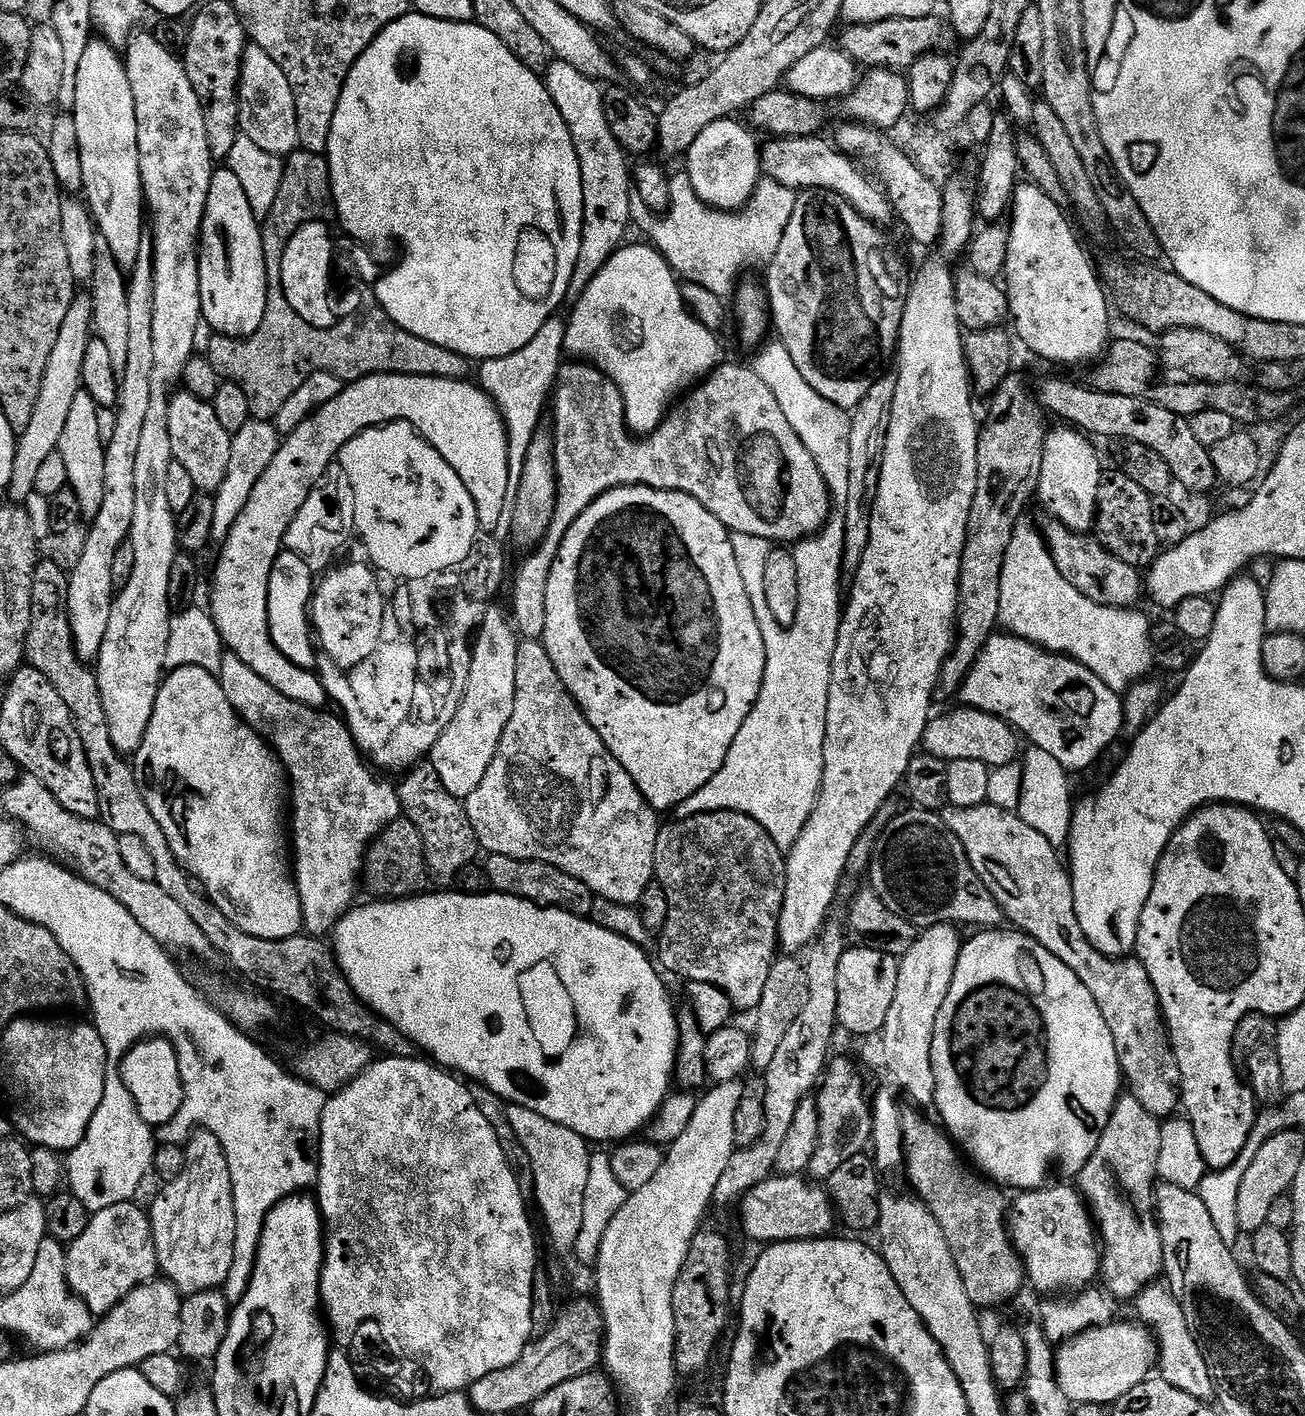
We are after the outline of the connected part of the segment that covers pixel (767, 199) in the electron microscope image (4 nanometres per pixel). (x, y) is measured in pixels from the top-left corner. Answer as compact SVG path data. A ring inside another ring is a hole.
M686 172L674 174L670 182L672 202L665 213L650 210L641 192L636 187L632 188L631 225L647 235L645 237L652 246L667 258L668 264L683 281L692 283L683 285L683 298L694 317L716 332L724 320L721 298L731 297L737 291L742 270L762 262L766 274L776 268L776 260L784 248L785 232L798 211L798 194L793 188L782 187L764 178L745 211L726 213L709 207L699 198Z

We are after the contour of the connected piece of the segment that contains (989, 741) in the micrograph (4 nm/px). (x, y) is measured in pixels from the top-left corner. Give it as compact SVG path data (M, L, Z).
M960 706L957 709L957 712L948 712L945 716L933 715L929 720L922 741L923 751L927 755L945 762L954 760L982 762L991 769L1015 764L1021 759L1022 740L1011 724L999 720L996 716L980 712L976 708Z

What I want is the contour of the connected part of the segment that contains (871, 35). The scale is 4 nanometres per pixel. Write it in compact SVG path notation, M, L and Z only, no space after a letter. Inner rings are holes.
M933 14L922 18L883 20L874 24L852 24L838 44L849 58L865 69L911 70L924 56L951 53L951 48L958 43L956 29L947 19L939 20L938 17Z

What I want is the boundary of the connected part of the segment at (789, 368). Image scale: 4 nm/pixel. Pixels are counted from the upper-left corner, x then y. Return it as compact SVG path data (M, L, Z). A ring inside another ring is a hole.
M774 340L774 343L763 345L760 354L752 361L752 367L758 378L773 390L778 406L782 406L782 414L786 414L786 422L794 426L794 434L802 438L802 444L814 458L818 470L824 475L828 489L833 497L847 497L852 490L852 421L853 417L845 409L834 406L794 366L794 358L786 350L784 343Z

